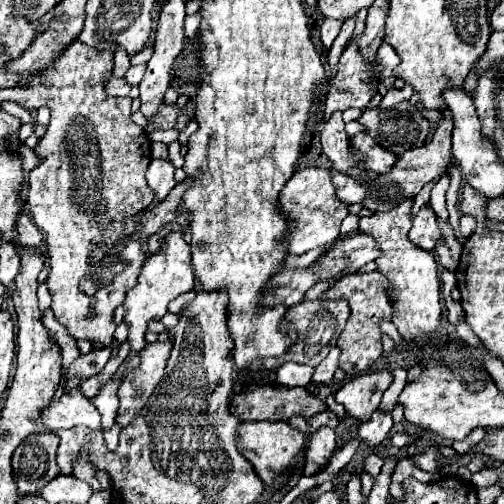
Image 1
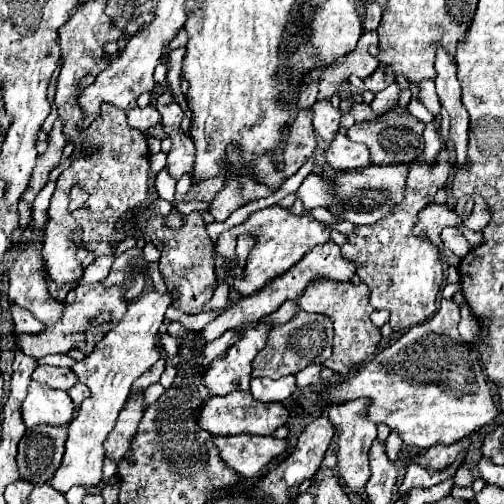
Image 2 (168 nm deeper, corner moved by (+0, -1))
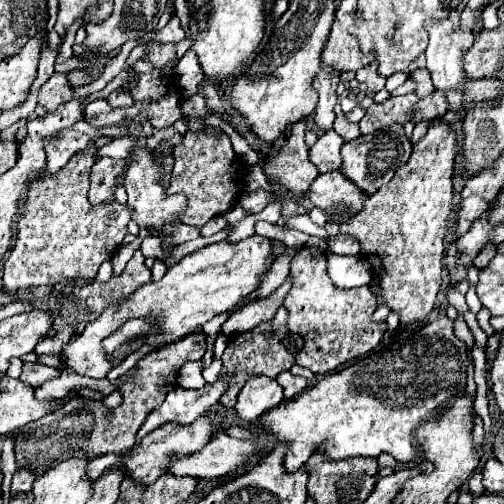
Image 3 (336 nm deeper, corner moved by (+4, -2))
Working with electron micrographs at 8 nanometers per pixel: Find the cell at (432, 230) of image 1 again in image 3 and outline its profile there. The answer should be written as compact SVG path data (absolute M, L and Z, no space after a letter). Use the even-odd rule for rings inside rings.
M476 195L460 201L458 211L456 211L456 227L454 227L454 235L458 233L466 233L472 225L472 221L476 217L480 217L484 211L488 209L488 203Z

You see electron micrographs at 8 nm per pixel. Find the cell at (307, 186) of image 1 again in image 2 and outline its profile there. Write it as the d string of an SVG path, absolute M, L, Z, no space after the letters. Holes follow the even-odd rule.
M270 206L256 214L252 214L244 224L230 228L228 232L222 232L220 238L214 244L214 250L224 260L224 282L230 286L230 292L236 292L238 296L250 296L258 292L262 286L266 286L270 280L284 274L288 268L292 268L308 250L312 250L318 244L326 244L328 230L322 226L322 222L308 218L308 216L294 216L286 208ZM240 234L256 234L256 246L252 248L252 254L248 254L248 262L244 264L244 274L240 278L232 278L232 266L236 266L236 238Z

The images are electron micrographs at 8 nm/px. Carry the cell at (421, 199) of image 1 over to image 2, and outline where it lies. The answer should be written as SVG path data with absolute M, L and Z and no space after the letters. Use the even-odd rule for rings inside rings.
M434 118L432 122L426 124L426 130L424 130L424 156L428 162L432 162L438 152L442 150L442 140L440 140L440 130L438 130L438 118Z

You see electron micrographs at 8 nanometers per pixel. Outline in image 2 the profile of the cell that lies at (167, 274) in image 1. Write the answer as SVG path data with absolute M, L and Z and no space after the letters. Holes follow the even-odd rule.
M156 290L144 292L136 302L128 304L126 314L112 326L112 330L104 334L94 350L84 360L72 366L74 374L82 384L90 388L92 396L80 404L80 414L70 424L64 460L56 474L48 480L54 490L66 494L72 486L96 486L102 480L104 440L112 432L112 426L116 426L116 418L130 396L134 380L142 376L148 368L152 368L160 358L158 330L164 322L164 312L172 304L172 300L172 294L158 294Z

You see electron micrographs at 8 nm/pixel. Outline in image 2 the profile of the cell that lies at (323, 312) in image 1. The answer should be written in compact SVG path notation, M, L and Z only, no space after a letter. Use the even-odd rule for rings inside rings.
M298 310L290 322L272 328L268 332L266 346L256 354L252 362L252 376L268 376L268 378L282 378L288 374L296 374L310 364L322 364L332 354L332 322L322 314L308 314Z

